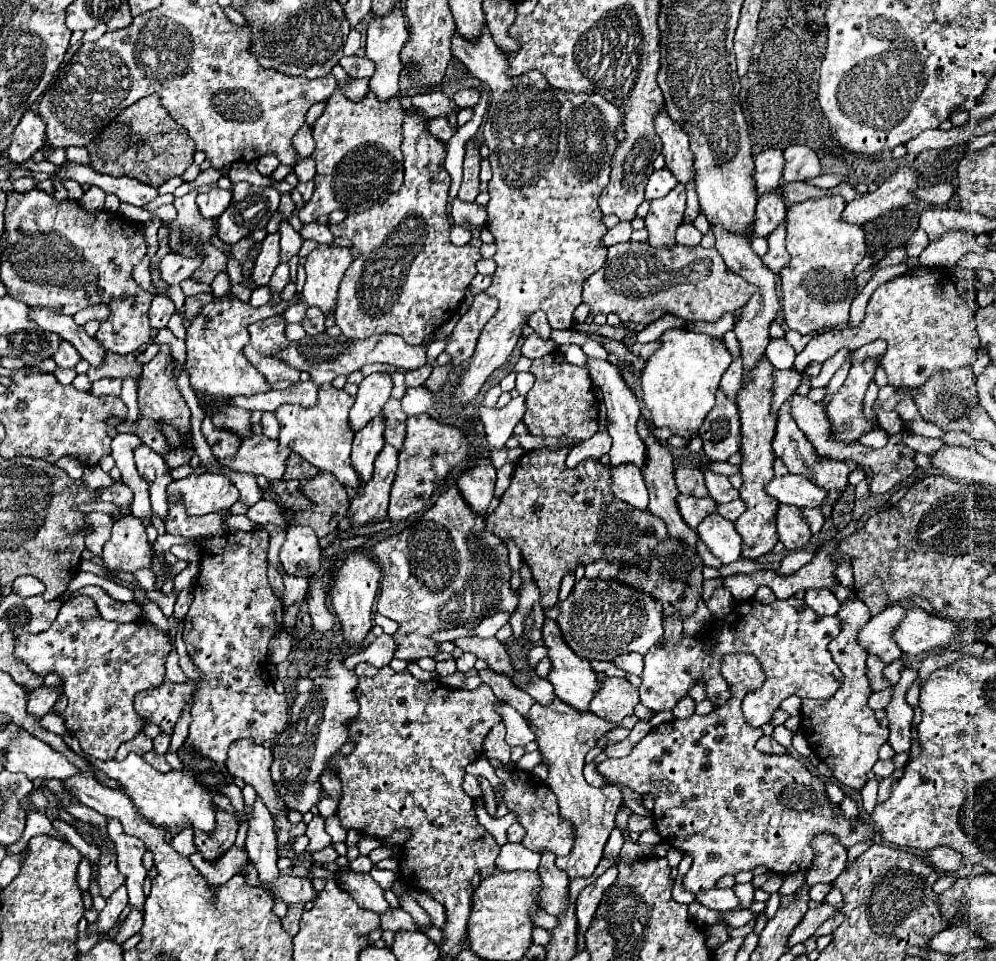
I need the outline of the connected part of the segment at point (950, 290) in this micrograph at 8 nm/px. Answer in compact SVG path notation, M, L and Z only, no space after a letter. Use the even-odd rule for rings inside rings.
M912 269L906 275L880 285L872 293L860 327L812 337L806 349L798 353L794 369L798 367L798 371L804 371L812 361L824 363L842 347L858 349L860 345L884 339L888 349L882 357L882 367L888 375L888 383L892 387L916 389L938 369L950 371L972 363L980 345L974 315L976 311L972 311L966 301L960 301L948 271Z

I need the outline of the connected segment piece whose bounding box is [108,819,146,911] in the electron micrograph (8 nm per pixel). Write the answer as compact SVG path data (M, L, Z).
M108 819L108 837L112 839L118 853L118 869L126 875L130 905L142 911L146 899L142 893L142 883L146 877L142 855L146 853L146 847L136 837L126 837L126 833L122 833L122 825L118 825L114 819Z

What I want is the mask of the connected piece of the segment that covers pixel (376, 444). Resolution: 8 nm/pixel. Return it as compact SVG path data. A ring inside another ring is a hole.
M378 415L374 421L370 421L370 425L366 425L366 429L354 435L350 463L360 477L360 485L366 485L372 479L372 463L386 443L382 441L382 429L382 415Z

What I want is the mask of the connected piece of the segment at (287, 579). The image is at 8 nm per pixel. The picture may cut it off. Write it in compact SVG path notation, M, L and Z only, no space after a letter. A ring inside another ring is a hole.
M282 575L284 579L284 593L282 593L282 601L284 607L288 605L298 605L304 603L306 599L306 591L308 591L308 581L302 577L294 577L294 575Z

